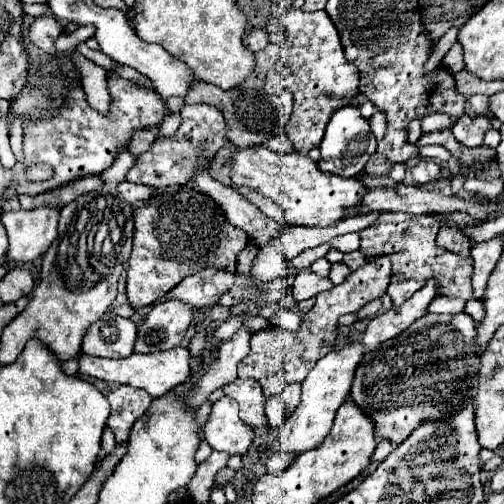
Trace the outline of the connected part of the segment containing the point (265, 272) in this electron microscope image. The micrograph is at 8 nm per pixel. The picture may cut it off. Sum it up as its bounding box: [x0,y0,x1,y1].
[250,240,286,282]

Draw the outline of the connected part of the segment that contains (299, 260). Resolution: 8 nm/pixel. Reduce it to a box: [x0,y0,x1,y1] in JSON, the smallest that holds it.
[292,248,318,268]

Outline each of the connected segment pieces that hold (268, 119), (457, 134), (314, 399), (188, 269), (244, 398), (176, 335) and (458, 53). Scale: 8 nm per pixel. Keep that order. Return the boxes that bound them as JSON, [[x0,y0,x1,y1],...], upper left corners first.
[[186,80,292,148],[452,116,490,148],[276,342,366,452],[128,182,248,308],[224,378,268,426],[134,300,192,354],[442,42,464,74]]

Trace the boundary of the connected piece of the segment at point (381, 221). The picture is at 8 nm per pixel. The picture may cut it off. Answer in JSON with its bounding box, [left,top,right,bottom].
[360,212,473,306]

